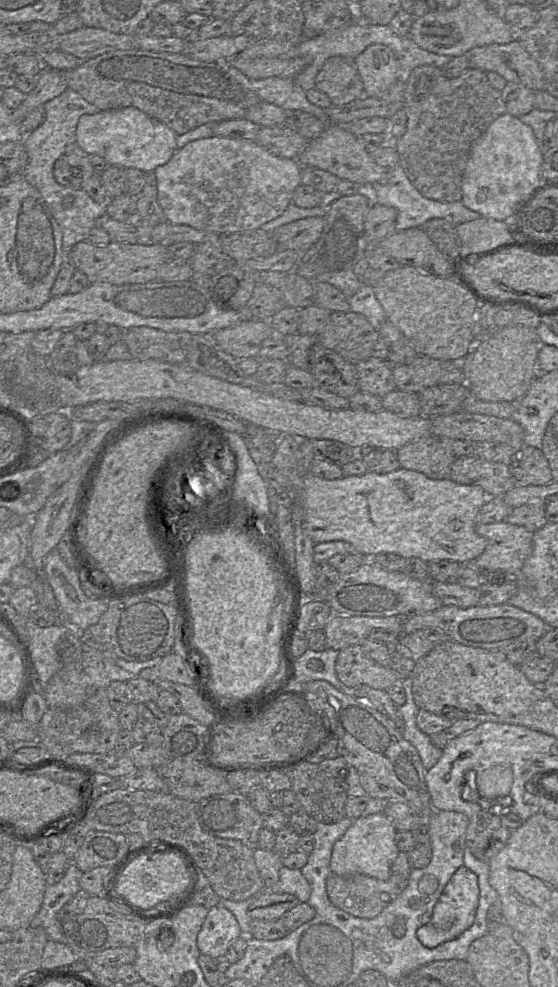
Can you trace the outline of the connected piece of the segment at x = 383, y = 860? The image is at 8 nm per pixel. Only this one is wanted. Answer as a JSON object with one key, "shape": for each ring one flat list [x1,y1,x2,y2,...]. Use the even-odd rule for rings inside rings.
{"shape":[[385,812,355,819,333,846,330,860,331,872,337,875,362,874,383,881,388,880,391,866,399,854,395,843,396,832]]}

